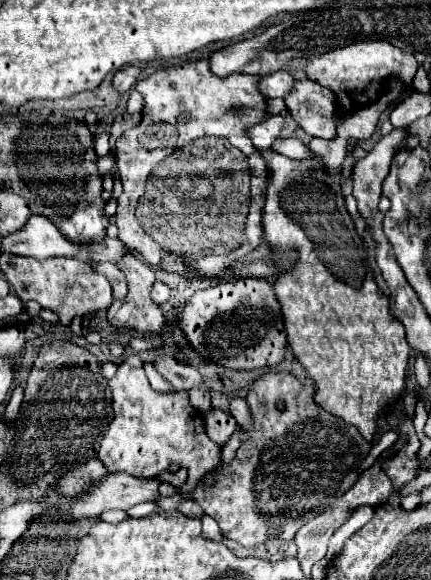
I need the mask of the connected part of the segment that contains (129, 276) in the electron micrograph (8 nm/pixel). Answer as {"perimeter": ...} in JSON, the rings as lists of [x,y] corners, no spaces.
{"perimeter":[[[127,256],[121,264],[117,264],[123,272],[125,272],[125,280],[129,284],[129,292],[125,296],[125,300],[121,300],[121,306],[111,306],[107,310],[107,322],[113,326],[113,328],[127,328],[127,330],[135,330],[139,334],[153,334],[153,336],[165,336],[169,330],[167,330],[167,318],[161,310],[159,304],[155,304],[151,300],[151,284],[155,282],[155,272],[139,262],[135,256]]]}

